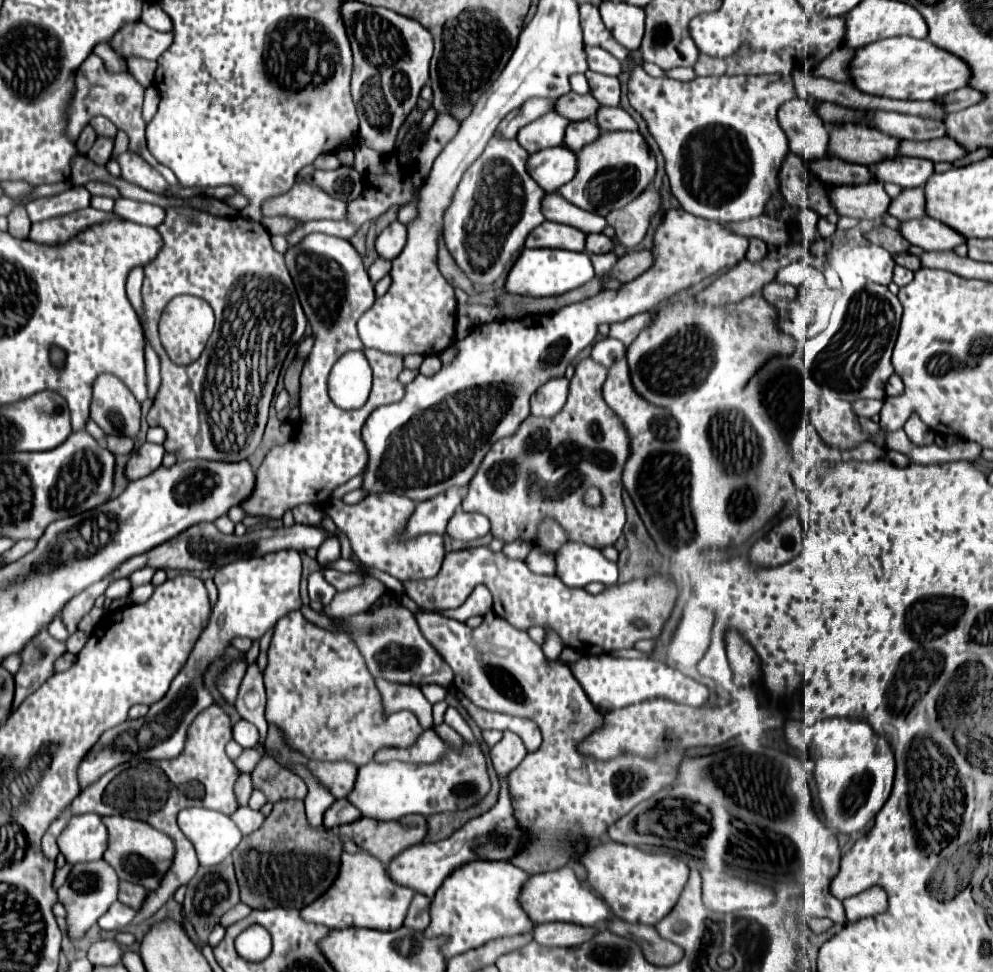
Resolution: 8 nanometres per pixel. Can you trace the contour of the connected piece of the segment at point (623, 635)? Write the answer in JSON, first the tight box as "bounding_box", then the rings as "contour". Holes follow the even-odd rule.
{"bounding_box":[405,546,677,654],"contour":[[[489,546],[449,552],[435,578],[407,582],[405,588],[423,610],[445,610],[461,606],[477,584],[485,584],[491,590],[493,611],[515,628],[553,626],[567,646],[589,654],[633,648],[637,640],[659,636],[677,598],[677,588],[667,578],[633,580],[623,586],[609,586],[605,592],[593,596],[583,588],[565,586],[557,576],[539,576],[531,572],[523,560],[511,560],[503,552],[493,552]],[[635,620],[643,622],[643,626],[635,626]]]}

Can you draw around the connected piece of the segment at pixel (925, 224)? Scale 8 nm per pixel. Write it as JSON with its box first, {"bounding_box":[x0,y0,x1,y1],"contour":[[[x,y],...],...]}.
{"bounding_box":[899,216,967,250],"contour":[[[929,216],[905,220],[899,230],[911,244],[921,246],[923,250],[953,250],[955,246],[967,242],[967,238],[963,238],[957,230],[951,230],[947,224]]]}

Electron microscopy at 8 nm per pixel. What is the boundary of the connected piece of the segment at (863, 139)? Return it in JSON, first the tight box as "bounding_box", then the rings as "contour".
{"bounding_box":[829,126,887,166],"contour":[[[835,126],[829,134],[831,154],[843,158],[845,162],[875,166],[887,158],[883,152],[875,152],[875,144],[871,144],[871,128],[869,126]]]}

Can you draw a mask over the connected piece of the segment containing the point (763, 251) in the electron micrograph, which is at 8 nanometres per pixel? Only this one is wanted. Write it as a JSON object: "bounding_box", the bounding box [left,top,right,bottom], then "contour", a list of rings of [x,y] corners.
{"bounding_box":[747,238,767,262],"contour":[[[749,238],[749,252],[747,252],[747,260],[749,262],[761,262],[767,256],[767,244],[761,242],[759,238]]]}

